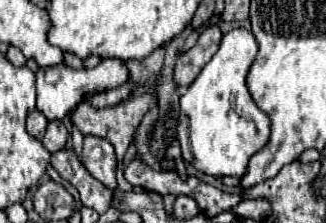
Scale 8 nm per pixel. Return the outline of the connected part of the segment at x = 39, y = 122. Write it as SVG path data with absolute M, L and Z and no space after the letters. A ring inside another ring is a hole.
M35 108L33 112L29 112L29 116L27 116L27 132L29 132L31 136L35 136L35 138L41 140L43 134L45 134L47 124L49 124L49 120L45 118L43 112L39 112L37 108Z

